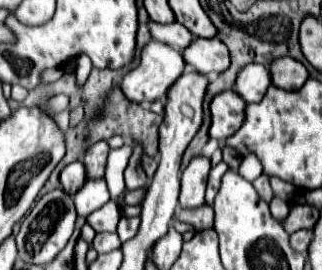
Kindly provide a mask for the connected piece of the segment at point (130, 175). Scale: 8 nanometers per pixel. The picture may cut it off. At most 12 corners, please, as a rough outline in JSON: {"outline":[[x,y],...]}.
{"outline":[[141,147],[135,151],[125,169],[128,191],[147,185],[147,175],[141,169]]}

